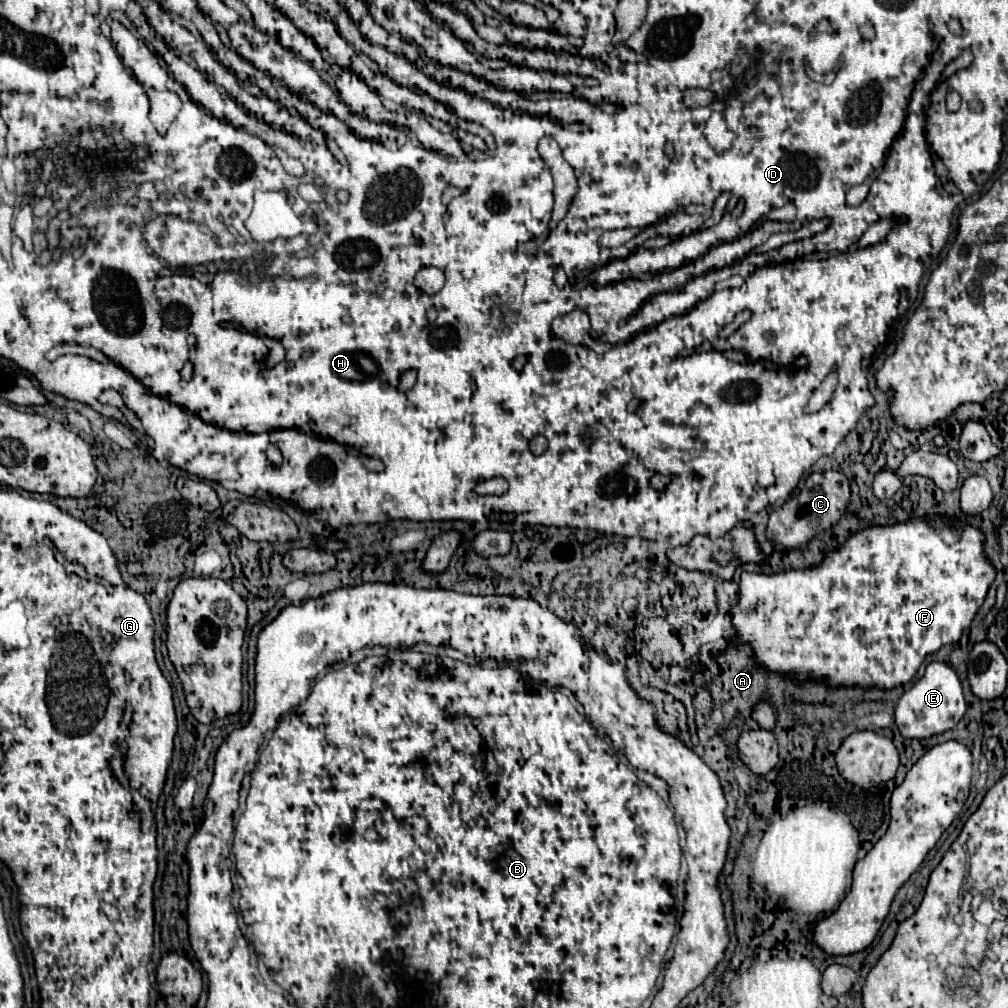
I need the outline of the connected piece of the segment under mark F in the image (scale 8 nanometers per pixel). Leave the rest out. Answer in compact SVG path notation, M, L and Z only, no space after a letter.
M958 519L956 523L959 523L961 528L960 536L955 542L945 542L945 538L939 536L937 530L925 526L921 520L913 520L913 522L885 526L885 528L873 526L859 534L853 534L851 538L847 538L843 548L835 550L833 554L827 554L819 566L809 570L789 570L771 576L757 574L757 572L743 572L739 582L739 610L733 614L733 626L737 630L735 642L749 642L755 650L757 660L765 668L773 672L795 672L799 680L817 678L817 680L827 680L829 686L879 686L879 688L893 688L897 684L909 682L917 674L927 654L937 652L945 644L959 642L961 632L971 624L973 616L977 614L977 610L981 608L987 596L991 582L995 580L995 570L985 560L983 554L983 534L971 525L963 526Z

